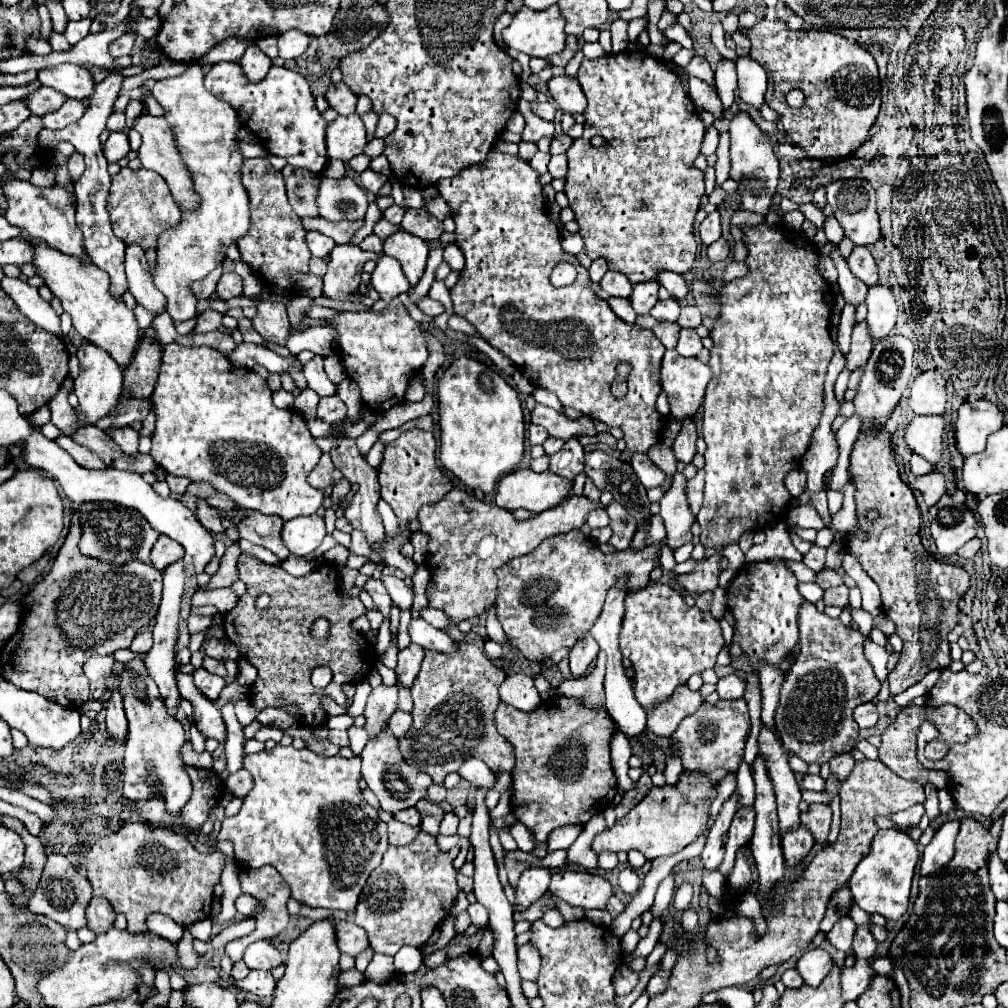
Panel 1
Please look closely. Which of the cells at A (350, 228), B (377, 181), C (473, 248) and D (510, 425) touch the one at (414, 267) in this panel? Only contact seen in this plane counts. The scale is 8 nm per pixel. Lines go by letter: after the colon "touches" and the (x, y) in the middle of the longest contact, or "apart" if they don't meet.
A: apart
B: apart
C: apart
D: apart

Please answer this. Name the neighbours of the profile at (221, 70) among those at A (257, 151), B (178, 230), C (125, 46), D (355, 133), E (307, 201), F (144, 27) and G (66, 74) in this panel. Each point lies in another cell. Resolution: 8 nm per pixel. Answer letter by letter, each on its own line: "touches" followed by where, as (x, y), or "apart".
A: touches (263, 147)
B: touches (222, 100)
C: apart
D: touches (325, 141)
E: touches (304, 168)
F: apart
G: apart

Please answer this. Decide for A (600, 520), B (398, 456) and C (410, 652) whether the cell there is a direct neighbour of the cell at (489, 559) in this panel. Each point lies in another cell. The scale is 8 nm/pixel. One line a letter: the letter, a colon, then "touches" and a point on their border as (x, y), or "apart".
A: touches (590, 513)
B: touches (432, 504)
C: apart

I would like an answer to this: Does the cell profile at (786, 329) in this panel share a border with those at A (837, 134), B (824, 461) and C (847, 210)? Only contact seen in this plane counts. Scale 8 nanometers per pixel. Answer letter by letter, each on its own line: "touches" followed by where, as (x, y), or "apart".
A: apart
B: touches (823, 400)
C: apart

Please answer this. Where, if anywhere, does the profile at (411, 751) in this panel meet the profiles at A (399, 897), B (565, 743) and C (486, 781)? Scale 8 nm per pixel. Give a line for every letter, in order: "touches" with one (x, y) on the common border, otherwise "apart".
A: apart
B: touches (504, 738)
C: touches (477, 758)

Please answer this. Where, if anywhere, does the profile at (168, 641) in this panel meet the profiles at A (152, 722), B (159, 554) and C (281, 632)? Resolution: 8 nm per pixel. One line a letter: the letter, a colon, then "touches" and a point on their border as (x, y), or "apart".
A: touches (155, 684)
B: touches (171, 562)
C: apart

